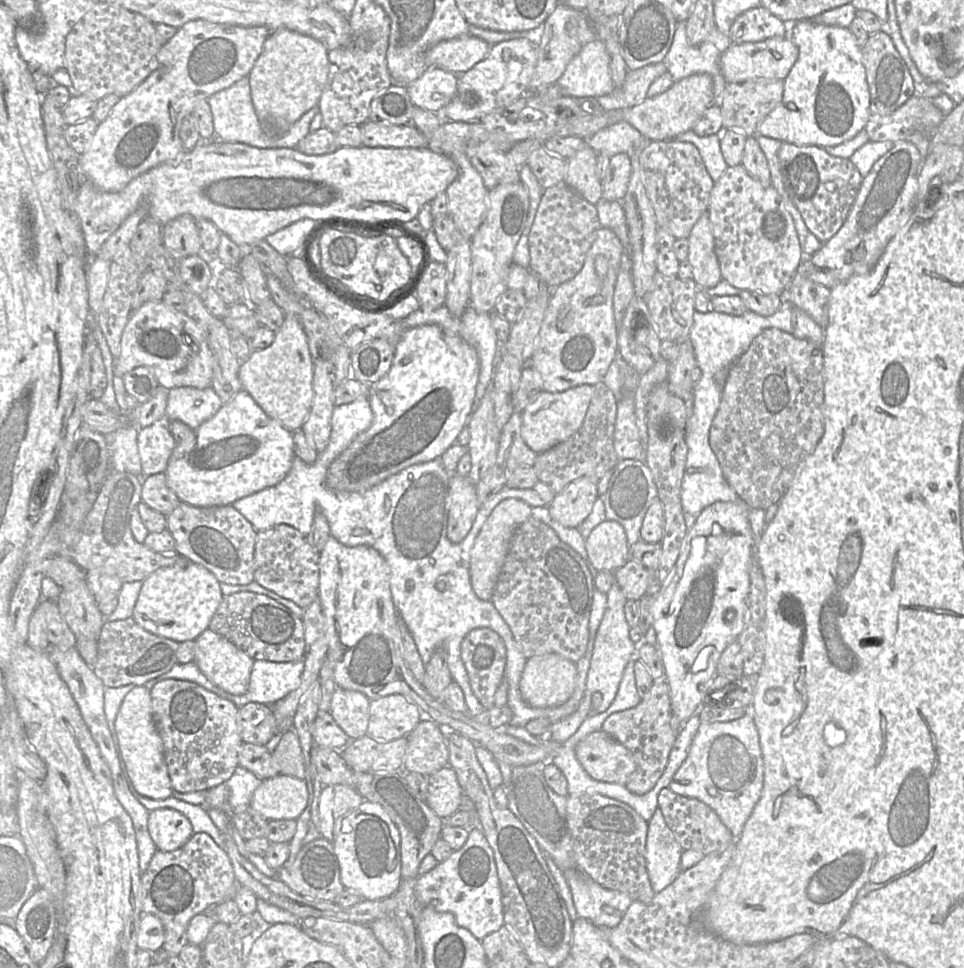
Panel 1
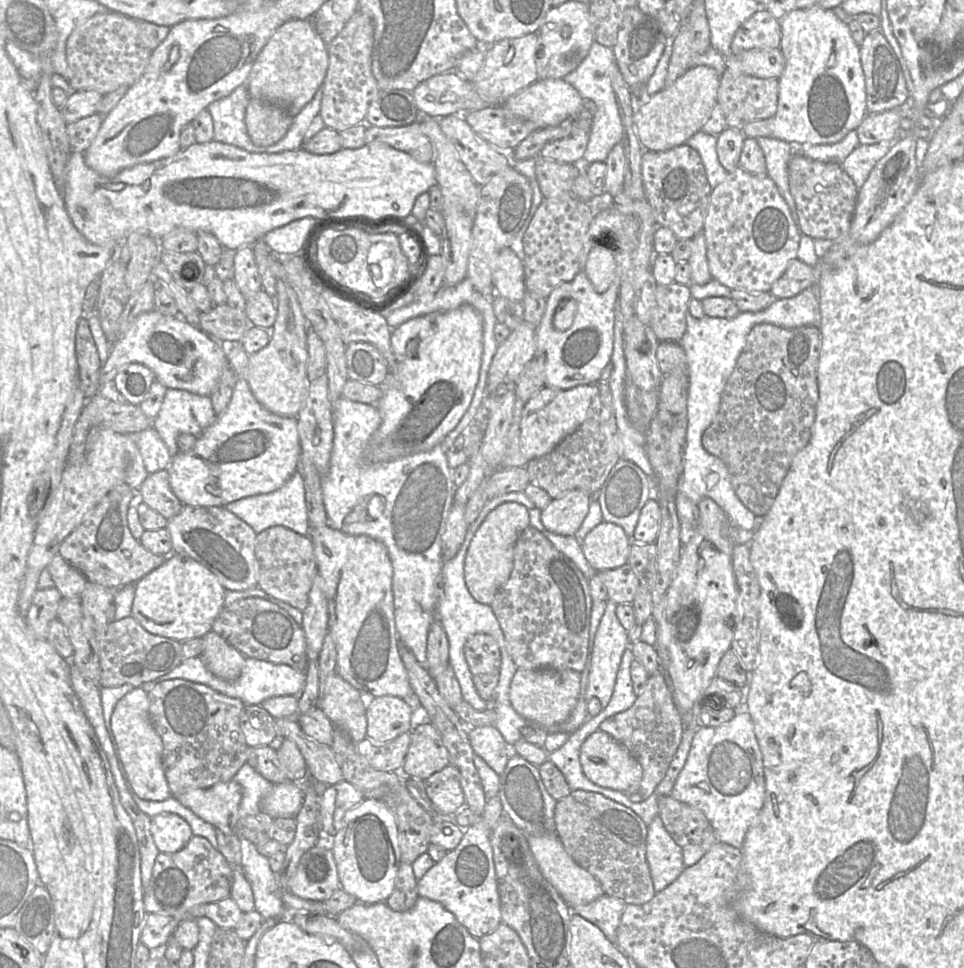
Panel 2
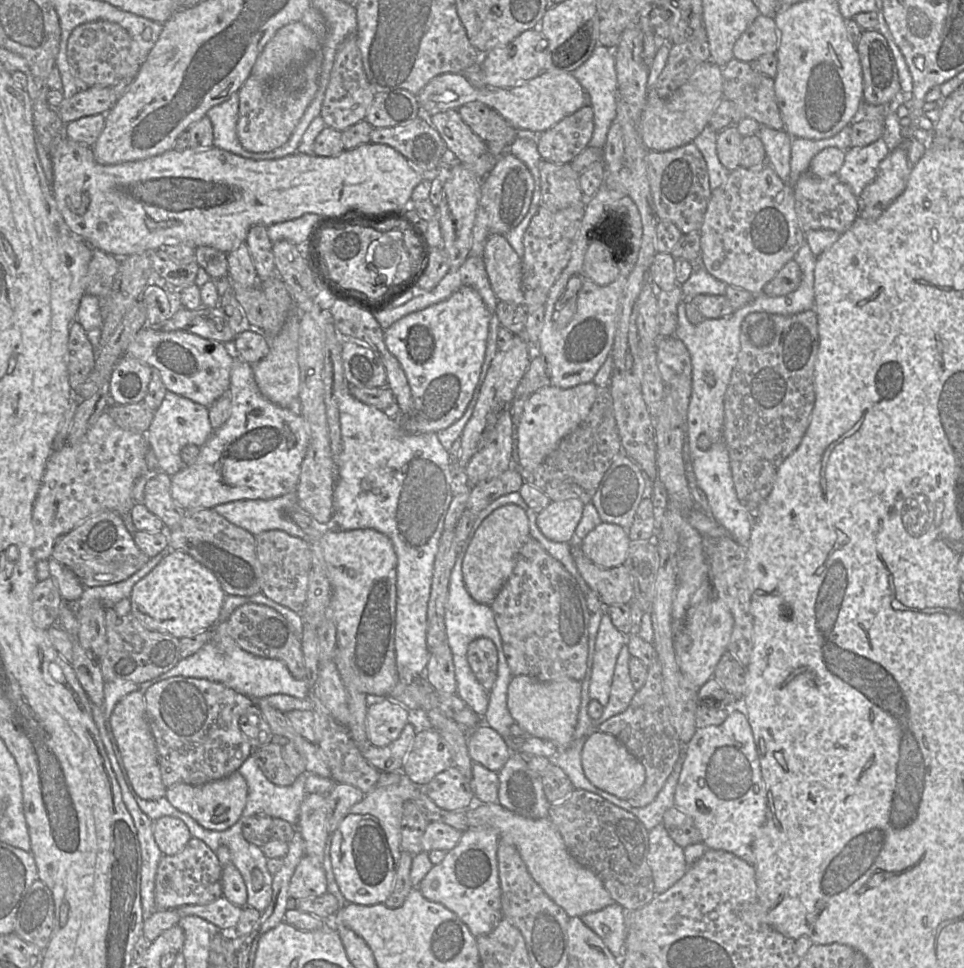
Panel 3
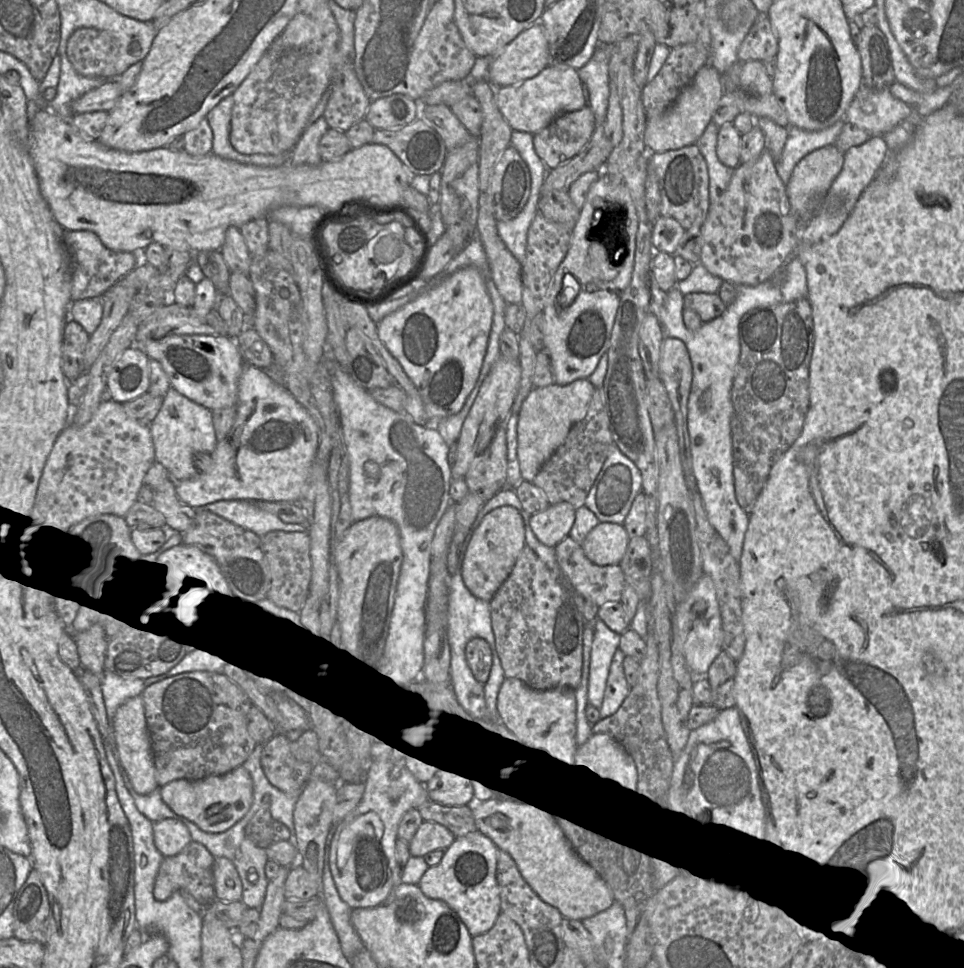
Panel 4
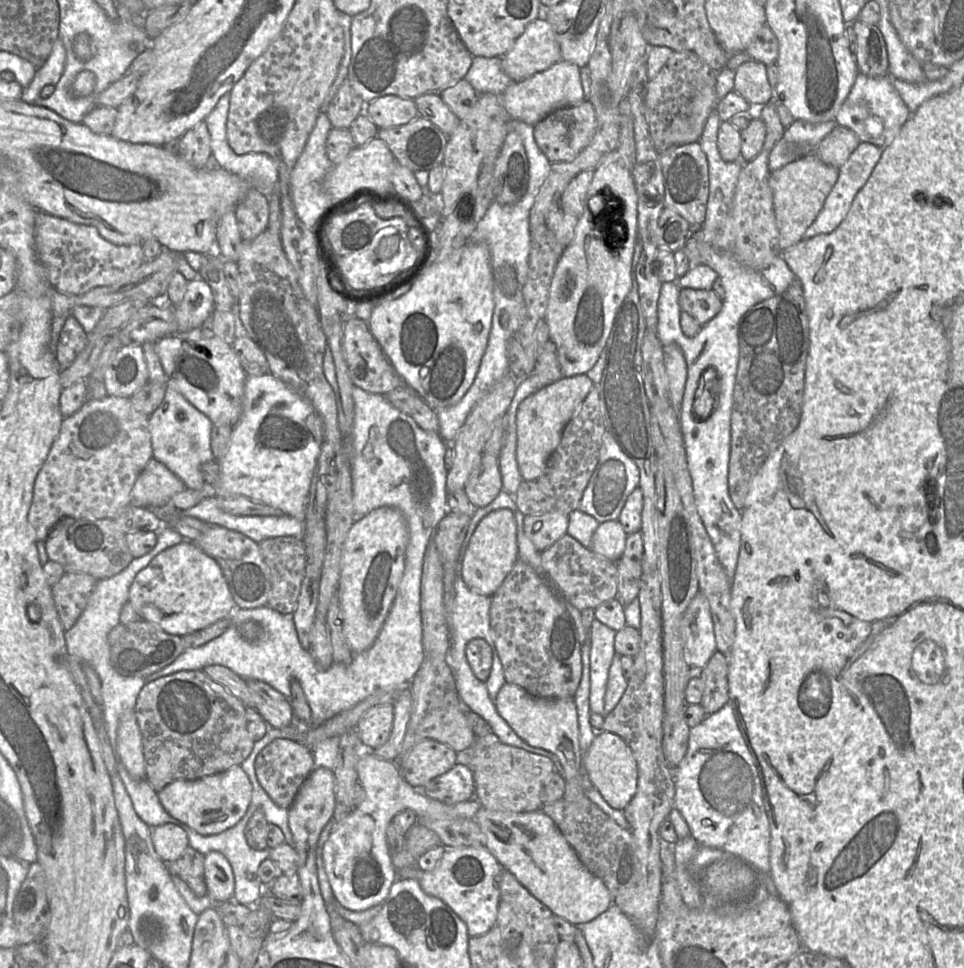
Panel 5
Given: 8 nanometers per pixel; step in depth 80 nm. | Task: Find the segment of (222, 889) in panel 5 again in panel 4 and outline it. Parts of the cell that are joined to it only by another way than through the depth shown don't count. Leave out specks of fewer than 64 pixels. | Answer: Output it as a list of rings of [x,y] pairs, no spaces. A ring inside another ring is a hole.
[[[225,857],[215,858],[213,874],[216,900],[224,902],[241,901],[243,885],[231,860]]]

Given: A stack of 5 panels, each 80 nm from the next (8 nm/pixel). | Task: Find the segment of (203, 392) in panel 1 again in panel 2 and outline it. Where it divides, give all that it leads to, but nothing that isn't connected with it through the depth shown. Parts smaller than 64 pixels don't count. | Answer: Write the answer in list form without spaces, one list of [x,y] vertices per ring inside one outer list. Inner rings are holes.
[[[167,389],[162,407],[152,421],[173,458],[178,452],[177,439],[182,433],[200,436],[217,419],[210,396],[186,390]]]

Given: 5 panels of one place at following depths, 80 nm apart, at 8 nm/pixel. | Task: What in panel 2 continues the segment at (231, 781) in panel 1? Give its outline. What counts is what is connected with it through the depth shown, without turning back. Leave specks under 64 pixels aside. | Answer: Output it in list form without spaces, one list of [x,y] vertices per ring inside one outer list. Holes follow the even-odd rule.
[[[247,762],[233,777],[242,789],[242,798],[239,804],[239,821],[246,816],[260,812],[260,803],[263,797],[272,789],[273,783],[265,779]]]

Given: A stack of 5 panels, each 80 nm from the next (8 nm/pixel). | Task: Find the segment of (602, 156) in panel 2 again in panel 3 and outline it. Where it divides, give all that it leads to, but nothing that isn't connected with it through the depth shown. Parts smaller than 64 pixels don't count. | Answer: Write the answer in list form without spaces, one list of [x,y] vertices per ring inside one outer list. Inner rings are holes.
[[[597,44],[590,57],[574,70],[572,75],[578,80],[583,89],[589,93],[592,101],[594,130],[588,146],[603,149],[609,128],[617,115],[618,83],[613,50]]]

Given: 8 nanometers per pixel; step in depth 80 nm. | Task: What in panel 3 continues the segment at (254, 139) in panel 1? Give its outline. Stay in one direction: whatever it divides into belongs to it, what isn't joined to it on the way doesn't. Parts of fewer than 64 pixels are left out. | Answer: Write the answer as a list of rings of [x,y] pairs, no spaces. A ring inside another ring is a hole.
[[[238,91],[229,99],[209,109],[206,115],[213,127],[213,146],[244,158],[268,160],[265,152],[249,152],[242,147],[236,133],[238,111]]]

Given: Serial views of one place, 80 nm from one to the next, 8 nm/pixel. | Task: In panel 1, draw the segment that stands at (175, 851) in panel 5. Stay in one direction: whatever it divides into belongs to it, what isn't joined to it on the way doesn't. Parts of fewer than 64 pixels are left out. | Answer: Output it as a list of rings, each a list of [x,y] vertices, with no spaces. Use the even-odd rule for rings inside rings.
[[[171,808],[149,811],[148,832],[158,850],[174,851],[194,833],[189,819]]]

